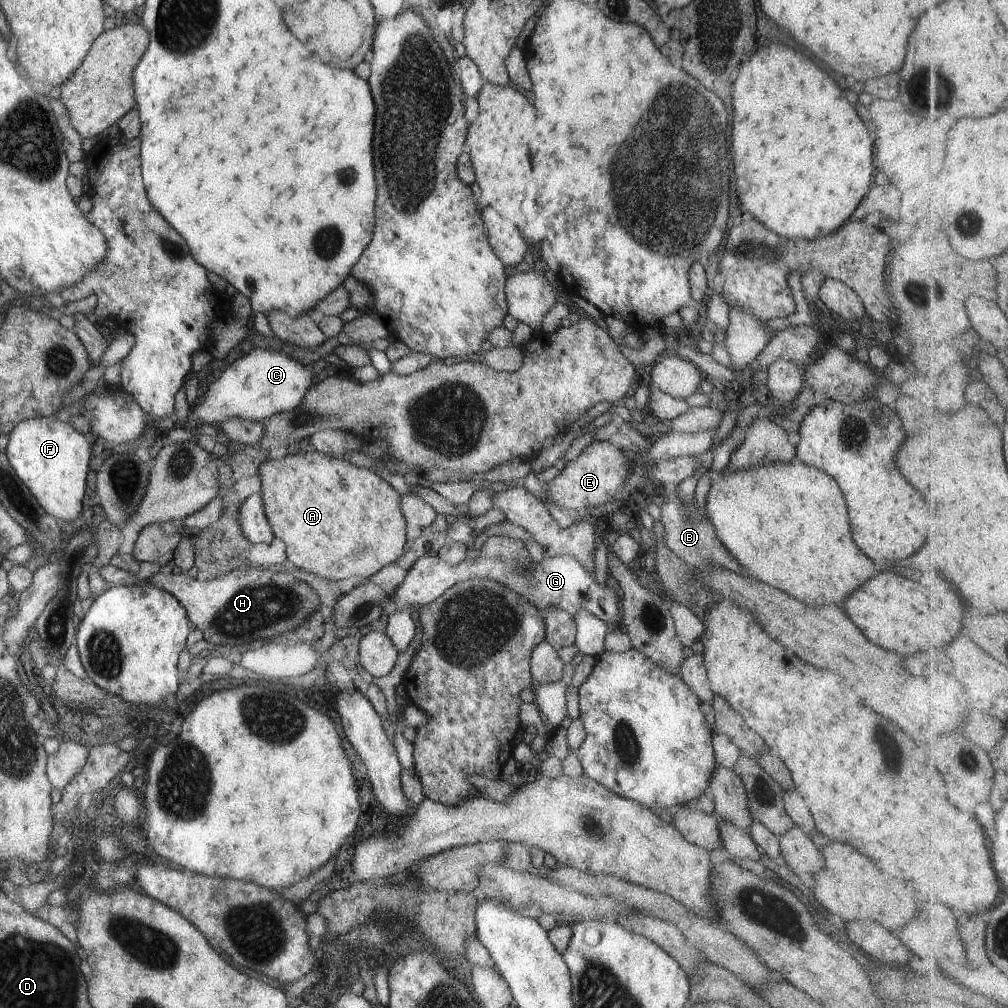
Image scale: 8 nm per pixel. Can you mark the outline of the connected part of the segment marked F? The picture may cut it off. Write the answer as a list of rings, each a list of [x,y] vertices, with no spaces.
[[[38,417],[26,419],[14,427],[9,434],[5,453],[16,474],[46,512],[58,520],[72,522],[82,513],[84,506],[84,490],[92,449],[84,433],[78,433],[70,423],[54,417]]]

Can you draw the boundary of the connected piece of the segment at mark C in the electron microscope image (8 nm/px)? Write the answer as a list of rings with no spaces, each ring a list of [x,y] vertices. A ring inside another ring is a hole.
[[[263,348],[250,350],[234,364],[230,364],[213,382],[202,400],[194,408],[194,418],[202,424],[218,424],[233,417],[249,421],[263,421],[276,413],[296,408],[310,388],[316,371],[300,364],[292,357]]]

